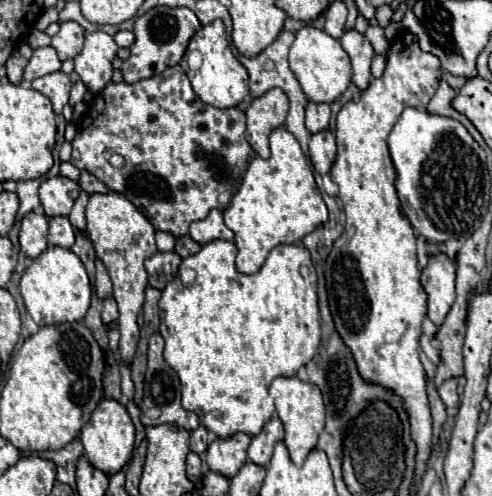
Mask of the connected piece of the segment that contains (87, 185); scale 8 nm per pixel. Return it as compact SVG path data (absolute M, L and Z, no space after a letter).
M86 170L80 172L80 180L78 180L78 184L80 184L80 188L86 190L88 194L94 194L94 192L108 192L108 188L106 188L96 176L88 174Z

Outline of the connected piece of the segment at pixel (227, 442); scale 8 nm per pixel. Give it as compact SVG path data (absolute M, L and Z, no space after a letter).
M236 432L230 438L216 438L206 450L206 462L214 472L232 478L246 464L248 444L250 436L244 432Z

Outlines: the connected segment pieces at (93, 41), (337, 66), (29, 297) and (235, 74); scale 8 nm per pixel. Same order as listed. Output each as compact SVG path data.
M106 32L86 34L80 54L74 58L76 72L88 90L98 94L112 78L112 60L116 58L118 46L114 38Z
M302 26L296 32L294 44L290 46L290 70L298 78L304 94L312 102L334 102L350 84L352 68L350 58L346 50L340 46L336 38L326 34L324 30L318 30L314 26Z
M48 246L22 274L20 294L24 298L26 310L38 326L58 324L58 322L78 322L84 320L90 306L92 288L82 260L68 248Z
M214 20L208 26L202 26L192 36L192 40L188 44L188 52L192 52L192 50L198 50L202 54L202 66L196 72L192 72L188 68L186 58L182 58L180 66L186 70L186 74L188 74L188 78L192 82L192 88L200 96L200 100L206 102L206 104L210 104L210 106L216 106L216 108L238 106L242 102L242 98L248 94L248 72L236 60L236 56L232 54L230 44L228 44L228 38L226 38L224 24L220 20Z

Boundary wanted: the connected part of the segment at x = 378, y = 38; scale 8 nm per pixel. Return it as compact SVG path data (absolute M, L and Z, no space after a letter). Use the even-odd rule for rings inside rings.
M378 24L370 26L366 30L366 38L370 40L370 44L372 44L372 48L374 48L376 54L386 56L386 52L388 52L388 40L386 40L386 34L384 34L382 26L378 26Z

